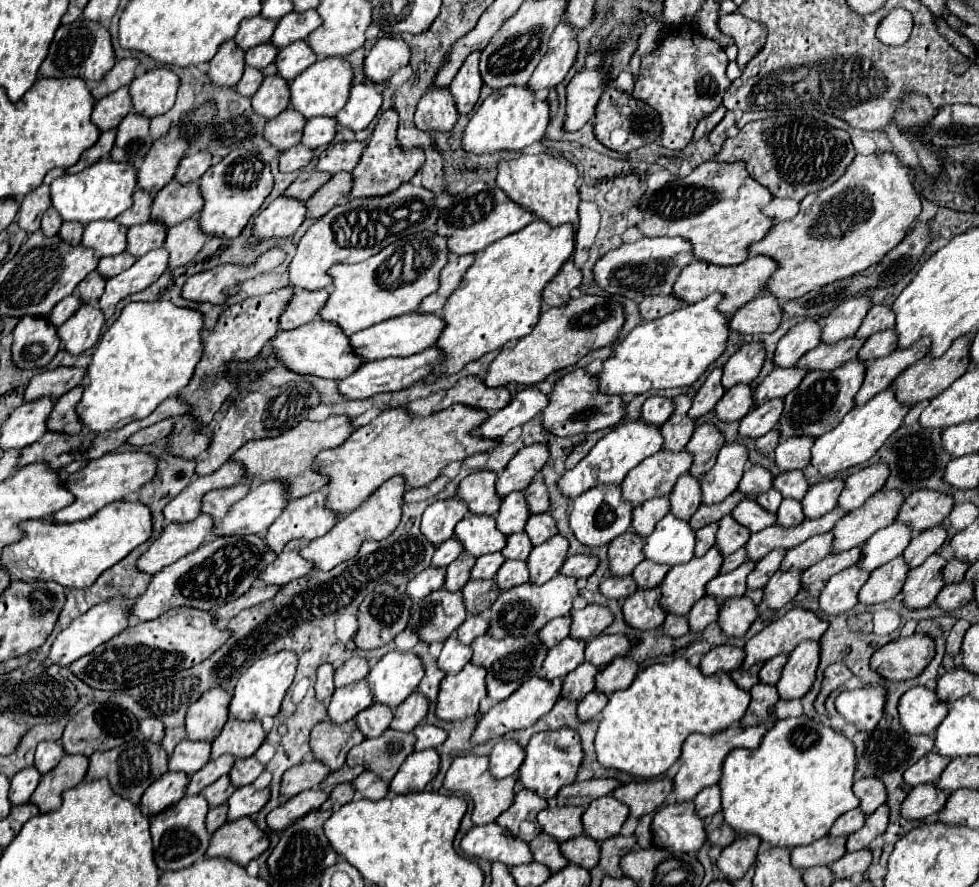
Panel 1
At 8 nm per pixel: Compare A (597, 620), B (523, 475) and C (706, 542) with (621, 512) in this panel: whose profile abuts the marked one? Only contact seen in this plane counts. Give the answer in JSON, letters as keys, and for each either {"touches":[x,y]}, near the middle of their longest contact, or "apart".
{"A":"apart","B":"apart","C":"apart"}

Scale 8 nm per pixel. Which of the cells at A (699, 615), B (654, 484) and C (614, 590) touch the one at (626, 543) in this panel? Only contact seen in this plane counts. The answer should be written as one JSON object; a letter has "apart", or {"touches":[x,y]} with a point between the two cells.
{"A":"apart","B":"apart","C":{"touches":[618,576]}}

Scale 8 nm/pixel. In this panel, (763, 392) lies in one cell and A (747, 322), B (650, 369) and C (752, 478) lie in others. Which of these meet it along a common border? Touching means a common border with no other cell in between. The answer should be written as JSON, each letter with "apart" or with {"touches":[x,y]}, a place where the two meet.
{"A":"apart","B":"apart","C":"apart"}

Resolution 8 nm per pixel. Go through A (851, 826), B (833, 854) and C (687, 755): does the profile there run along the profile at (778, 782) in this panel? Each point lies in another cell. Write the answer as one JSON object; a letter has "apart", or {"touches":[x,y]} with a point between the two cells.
{"A":{"touches":[839,816]},"B":{"touches":[808,844]},"C":{"touches":[741,747]}}

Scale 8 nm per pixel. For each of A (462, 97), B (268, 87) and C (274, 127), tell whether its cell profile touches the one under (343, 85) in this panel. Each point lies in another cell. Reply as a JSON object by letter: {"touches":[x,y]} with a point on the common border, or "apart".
{"A":"apart","B":{"touches":[289,93]},"C":{"touches":[298,112]}}

